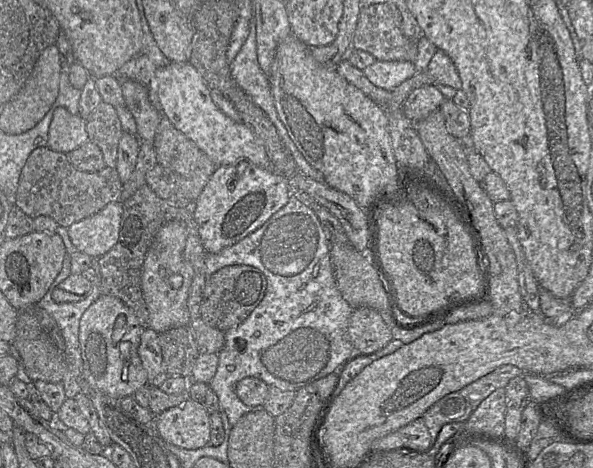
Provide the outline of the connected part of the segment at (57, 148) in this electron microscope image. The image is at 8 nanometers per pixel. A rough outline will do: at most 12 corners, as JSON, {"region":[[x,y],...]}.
{"region":[[58,107],[47,147],[70,153],[88,141],[87,120]]}

